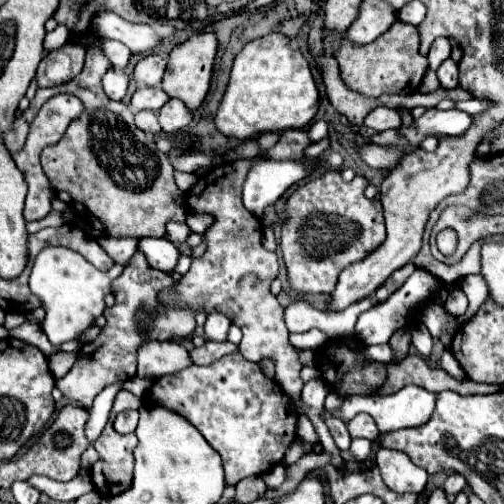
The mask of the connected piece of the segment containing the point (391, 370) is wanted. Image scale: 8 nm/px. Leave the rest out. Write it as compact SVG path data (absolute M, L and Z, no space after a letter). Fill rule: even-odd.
M405 356L397 364L385 364L385 368L387 368L387 378L385 378L385 384L375 390L377 394L393 394L407 384L415 384L431 392L453 390L463 396L465 394L491 394L491 392L501 390L501 386L477 384L477 382L471 382L469 378L463 378L463 380L451 378L451 374L447 374L443 368L429 368L421 356Z

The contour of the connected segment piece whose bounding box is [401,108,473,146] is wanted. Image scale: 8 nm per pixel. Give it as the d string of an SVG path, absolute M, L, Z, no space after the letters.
M427 110L421 118L415 120L411 128L401 128L401 134L413 144L419 146L427 136L435 134L447 134L447 136L459 136L465 134L473 126L473 116L461 110Z

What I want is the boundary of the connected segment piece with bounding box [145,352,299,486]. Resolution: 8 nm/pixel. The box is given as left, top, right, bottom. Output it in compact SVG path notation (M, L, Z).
M233 352L209 366L189 366L153 382L145 396L149 406L163 406L189 420L221 454L225 480L235 486L241 478L259 476L277 466L297 438L297 408L281 386L267 378L259 364Z

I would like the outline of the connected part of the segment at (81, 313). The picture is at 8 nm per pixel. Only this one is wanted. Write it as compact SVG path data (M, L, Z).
M49 246L37 254L29 276L29 288L41 300L45 310L41 330L47 334L53 346L61 346L69 340L79 340L79 336L91 328L99 316L103 316L105 296L111 294L111 282L121 275L123 269L115 263L107 272L97 270L81 254L65 246Z

